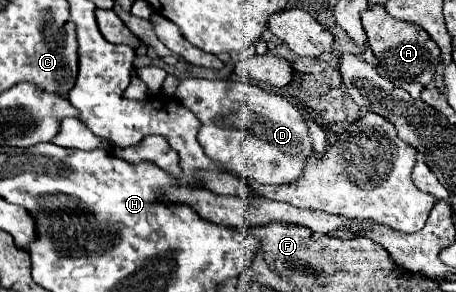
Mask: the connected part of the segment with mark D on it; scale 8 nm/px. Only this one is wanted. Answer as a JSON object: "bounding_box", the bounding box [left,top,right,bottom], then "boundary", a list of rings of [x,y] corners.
{"bounding_box":[175,77,311,185],"boundary":[[[179,77],[175,97],[199,115],[203,125],[197,139],[213,161],[225,163],[245,179],[269,185],[289,183],[301,175],[305,157],[311,153],[311,139],[299,109],[285,97],[243,81],[207,81],[195,77]]]}

